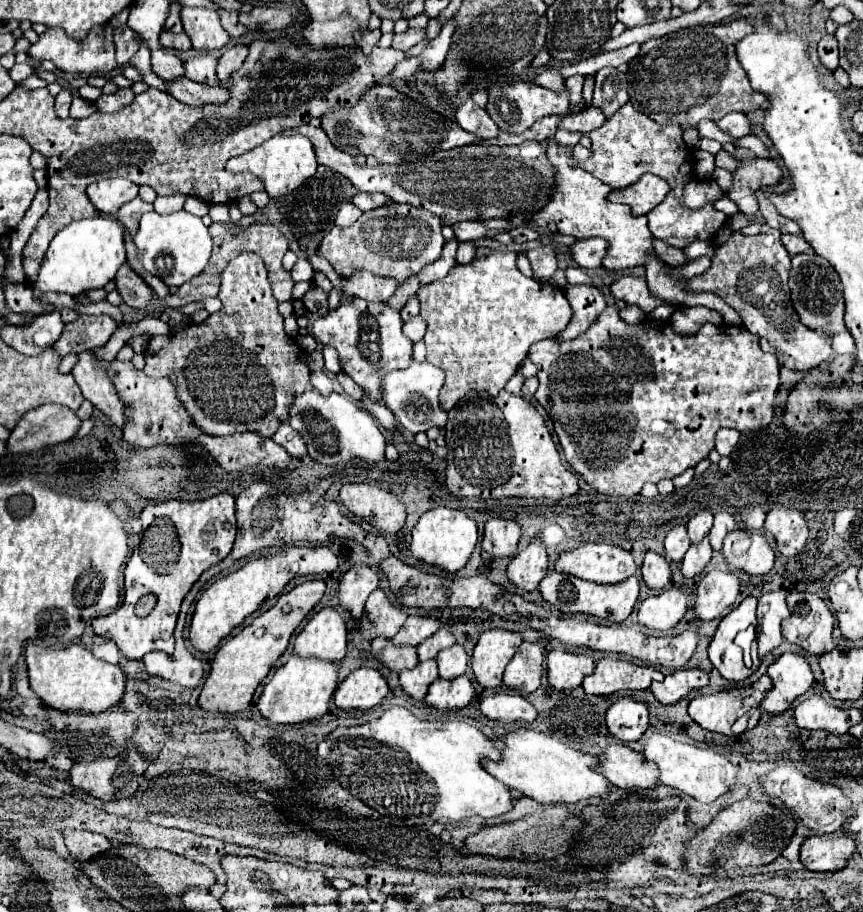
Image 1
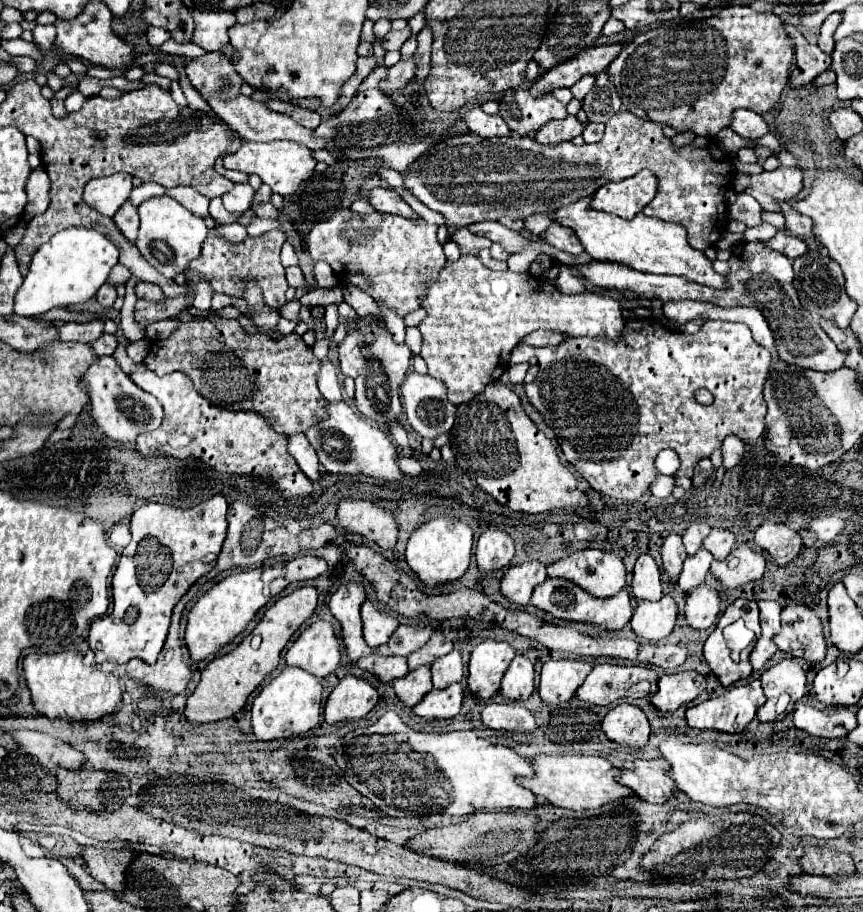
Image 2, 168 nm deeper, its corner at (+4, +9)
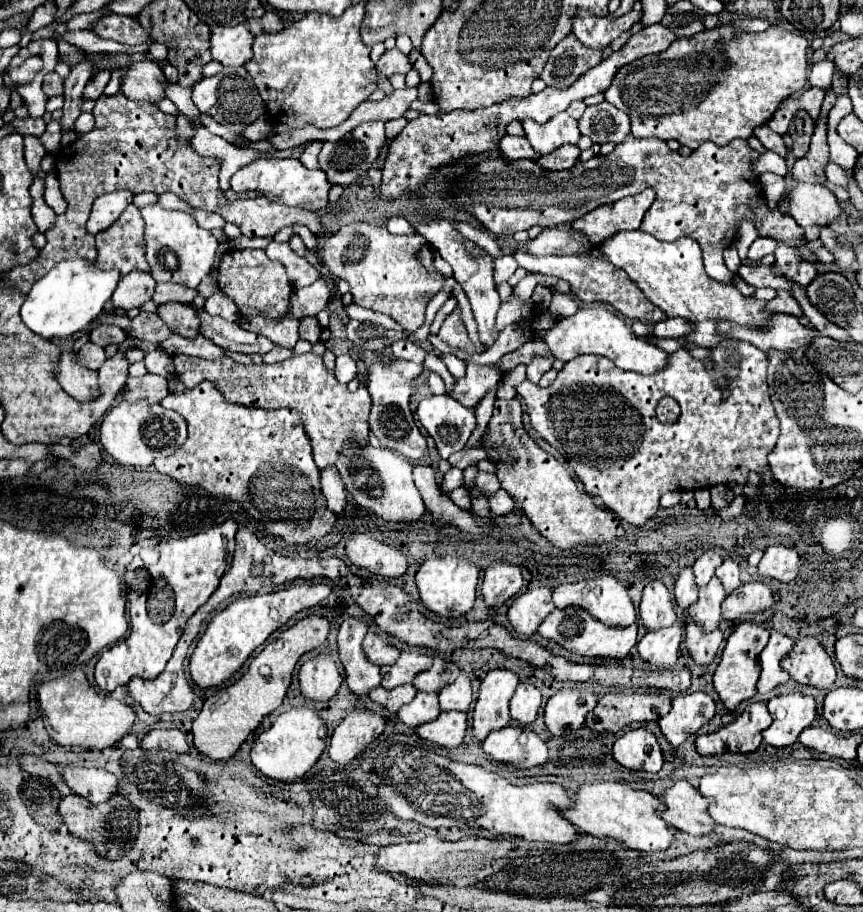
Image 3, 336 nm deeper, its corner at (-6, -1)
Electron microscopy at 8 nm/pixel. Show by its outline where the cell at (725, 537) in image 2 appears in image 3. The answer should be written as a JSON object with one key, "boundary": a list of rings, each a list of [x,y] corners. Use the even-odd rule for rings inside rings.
{"boundary":[[[728,557],[724,559],[724,563],[716,569],[716,577],[722,581],[726,593],[734,591],[734,587],[738,587],[742,581],[740,581],[740,567],[738,567],[738,561]]]}

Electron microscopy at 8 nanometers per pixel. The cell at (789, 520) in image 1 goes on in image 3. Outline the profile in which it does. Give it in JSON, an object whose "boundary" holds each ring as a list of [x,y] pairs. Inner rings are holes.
{"boundary":[[[780,543],[770,545],[758,563],[758,573],[762,577],[772,577],[782,583],[790,583],[792,579],[796,579],[798,571],[800,571],[798,551],[794,547],[786,547]]]}

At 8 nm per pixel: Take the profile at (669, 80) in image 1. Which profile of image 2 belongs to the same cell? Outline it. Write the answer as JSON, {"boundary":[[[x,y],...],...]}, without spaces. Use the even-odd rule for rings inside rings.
{"boundary":[[[732,5],[724,7],[722,15],[636,35],[610,63],[608,77],[618,89],[624,111],[630,111],[644,121],[670,125],[676,133],[692,131],[694,135],[716,137],[720,129],[730,127],[732,113],[736,109],[750,109],[756,113],[772,109],[788,83],[792,63],[794,45],[786,35],[780,17],[774,13],[758,13],[750,7]]]}

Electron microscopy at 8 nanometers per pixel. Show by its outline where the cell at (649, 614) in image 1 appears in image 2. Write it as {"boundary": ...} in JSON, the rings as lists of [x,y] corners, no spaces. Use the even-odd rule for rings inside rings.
{"boundary":[[[664,595],[660,601],[640,601],[630,625],[640,639],[648,643],[660,643],[672,633],[676,617],[678,607],[674,599]]]}

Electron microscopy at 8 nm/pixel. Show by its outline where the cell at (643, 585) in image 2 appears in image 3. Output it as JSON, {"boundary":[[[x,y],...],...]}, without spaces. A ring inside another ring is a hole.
{"boundary":[[[662,581],[646,583],[642,593],[642,603],[640,603],[640,617],[644,627],[648,629],[668,627],[670,623],[676,623],[678,615],[674,611],[672,595]]]}

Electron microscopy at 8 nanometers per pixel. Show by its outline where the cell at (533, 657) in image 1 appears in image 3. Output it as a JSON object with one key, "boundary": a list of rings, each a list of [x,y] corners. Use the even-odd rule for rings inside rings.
{"boundary":[[[522,681],[510,701],[510,715],[512,719],[516,719],[520,725],[528,725],[536,719],[538,709],[540,709],[540,689],[534,687],[528,681]]]}

